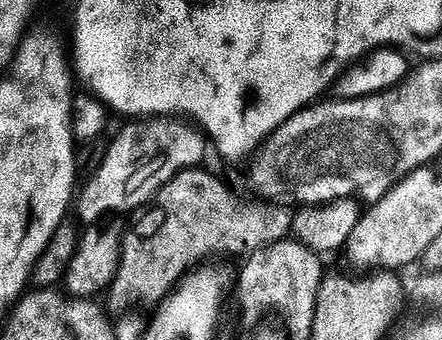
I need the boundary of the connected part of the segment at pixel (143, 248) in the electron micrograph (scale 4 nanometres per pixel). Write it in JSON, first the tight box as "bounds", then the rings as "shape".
{"bounds":[109,167,270,309],"shape":[[[194,167],[179,172],[159,191],[154,208],[148,206],[135,225],[136,235],[129,234],[122,238],[119,267],[112,285],[109,288],[110,305],[117,309],[136,297],[163,299],[171,292],[173,286],[183,278],[183,273],[199,258],[213,250],[215,245],[229,247],[233,253],[252,253],[270,244],[269,237],[269,207],[268,202],[255,203],[249,213],[235,201],[229,201],[225,189],[217,185],[216,179],[204,168]]]}

